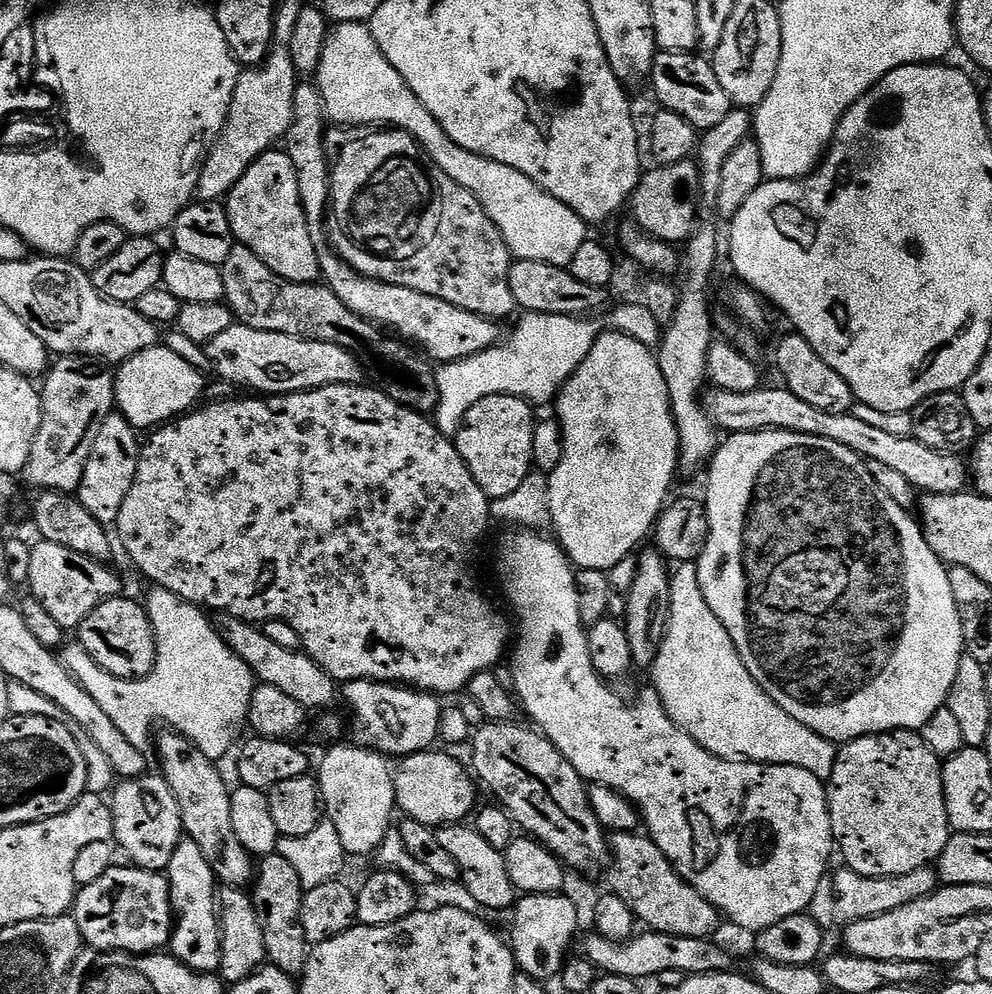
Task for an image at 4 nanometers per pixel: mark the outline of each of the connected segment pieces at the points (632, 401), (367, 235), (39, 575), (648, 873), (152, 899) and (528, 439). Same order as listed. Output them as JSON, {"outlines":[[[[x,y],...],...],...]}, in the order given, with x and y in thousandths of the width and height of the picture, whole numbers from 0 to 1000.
{"outlines":[[[[616,332],[606,334],[587,368],[569,385],[558,403],[559,410],[559,422],[569,434],[567,465],[552,479],[559,542],[582,572],[616,576],[646,550],[652,539],[654,542],[658,538],[665,516],[674,506],[677,482],[683,479],[685,442],[661,354],[637,338]]],[[[335,131],[327,138],[327,145],[331,149],[331,163],[335,175],[335,200],[333,202],[333,244],[339,254],[359,274],[372,278],[374,282],[384,282],[397,288],[409,288],[413,292],[421,292],[425,296],[433,296],[438,300],[446,300],[446,304],[454,304],[466,312],[474,312],[483,318],[489,318],[501,324],[508,324],[515,314],[521,313],[518,296],[514,296],[514,268],[518,261],[516,253],[510,247],[502,227],[490,215],[490,211],[458,179],[454,179],[441,165],[436,165],[427,155],[426,149],[419,144],[416,137],[402,131],[375,131],[372,137],[365,137],[358,141],[351,131]]],[[[40,543],[31,548],[30,575],[27,591],[40,607],[42,615],[63,634],[75,634],[86,624],[91,615],[103,606],[122,599],[123,588],[119,580],[109,572],[108,566],[87,561],[67,549],[58,549],[49,543]]],[[[618,837],[615,841],[615,870],[613,885],[617,888],[616,900],[627,903],[631,911],[650,935],[686,942],[688,944],[704,944],[712,946],[721,943],[728,923],[726,916],[700,891],[696,891],[679,875],[679,871],[663,855],[656,841],[640,837]]],[[[114,871],[95,887],[84,890],[77,898],[77,908],[71,918],[76,922],[81,937],[81,945],[90,955],[98,958],[135,958],[157,960],[170,953],[175,937],[173,904],[168,880],[148,877],[146,873]]],[[[495,398],[478,404],[461,433],[458,446],[466,465],[474,473],[478,485],[492,498],[493,504],[510,501],[537,474],[538,449],[537,407],[521,398]]]]}

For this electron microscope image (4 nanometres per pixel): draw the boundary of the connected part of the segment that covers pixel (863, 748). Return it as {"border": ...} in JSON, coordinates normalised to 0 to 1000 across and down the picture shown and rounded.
{"border":[[[922,735],[883,736],[880,740],[870,740],[864,744],[854,745],[844,756],[841,775],[833,787],[839,843],[846,860],[847,857],[851,860],[850,868],[859,876],[870,881],[908,881],[909,879],[917,879],[917,875],[934,873],[941,867],[947,865],[958,840],[956,820],[954,819],[954,803],[952,802],[952,788],[950,787],[951,778],[949,762],[942,760],[938,755],[938,751],[933,751],[930,739],[924,738]]]}

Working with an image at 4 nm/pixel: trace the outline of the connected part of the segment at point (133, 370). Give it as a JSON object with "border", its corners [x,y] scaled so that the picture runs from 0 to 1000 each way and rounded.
{"border":[[[158,348],[135,356],[135,360],[125,363],[116,375],[117,405],[120,418],[125,419],[138,433],[156,432],[186,418],[203,405],[202,397],[207,397],[207,375],[196,372],[188,360],[179,360],[175,352]]]}

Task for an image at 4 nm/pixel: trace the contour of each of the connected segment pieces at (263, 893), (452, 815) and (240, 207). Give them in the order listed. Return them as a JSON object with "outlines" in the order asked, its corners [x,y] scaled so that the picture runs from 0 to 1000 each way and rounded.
{"outlines":[[[[275,859],[261,866],[252,900],[264,932],[264,944],[268,944],[269,969],[295,984],[305,982],[313,957],[308,940],[304,940],[304,903],[307,896],[296,871],[292,871],[288,863]]],[[[440,756],[418,757],[402,766],[403,774],[400,772],[397,777],[399,812],[404,818],[407,816],[406,820],[410,824],[425,827],[431,833],[442,834],[454,829],[468,829],[471,821],[473,820],[473,824],[481,812],[481,786],[469,770],[468,774],[458,762]]],[[[275,151],[257,161],[230,192],[228,208],[237,244],[256,252],[276,276],[305,286],[324,281],[321,256],[317,243],[313,243],[313,227],[300,195],[300,175],[296,175],[296,163],[292,163],[289,153]]]]}

